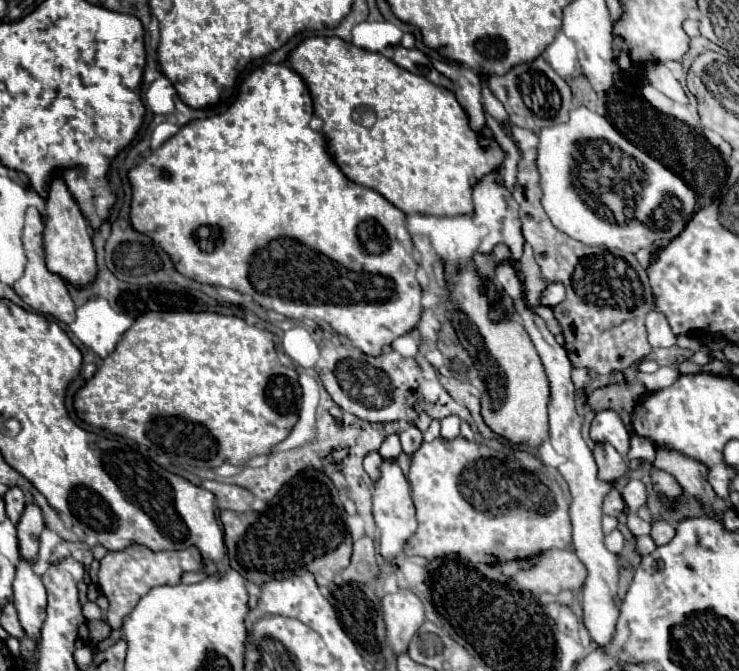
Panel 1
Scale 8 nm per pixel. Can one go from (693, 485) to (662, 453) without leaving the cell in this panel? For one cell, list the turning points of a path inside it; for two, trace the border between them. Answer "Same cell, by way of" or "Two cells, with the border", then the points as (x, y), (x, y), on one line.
Same cell, by way of (679, 470)

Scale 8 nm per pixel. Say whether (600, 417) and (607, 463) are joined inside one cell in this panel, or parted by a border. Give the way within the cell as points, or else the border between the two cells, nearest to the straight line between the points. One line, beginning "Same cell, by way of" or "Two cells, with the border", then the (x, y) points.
Two cells, with the border (596, 445), (600, 443), (610, 444), (622, 457), (626, 458)

